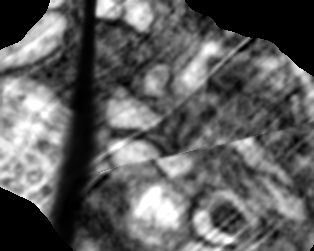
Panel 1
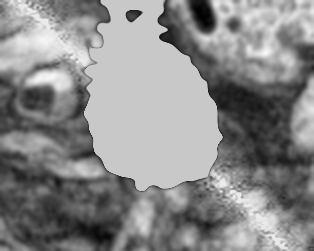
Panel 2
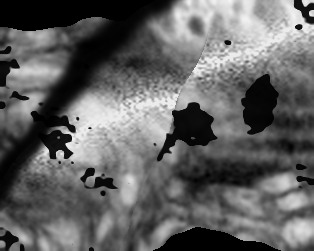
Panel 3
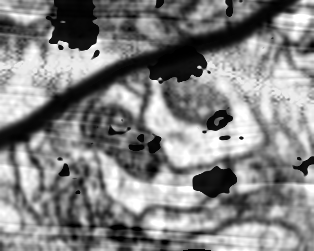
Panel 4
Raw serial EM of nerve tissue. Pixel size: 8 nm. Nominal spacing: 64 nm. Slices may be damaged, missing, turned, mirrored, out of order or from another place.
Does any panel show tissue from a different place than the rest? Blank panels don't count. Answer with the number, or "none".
4

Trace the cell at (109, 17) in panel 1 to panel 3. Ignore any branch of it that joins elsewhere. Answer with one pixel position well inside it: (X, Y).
(284, 182)

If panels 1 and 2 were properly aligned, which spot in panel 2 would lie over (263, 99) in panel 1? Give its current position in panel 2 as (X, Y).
(60, 240)

